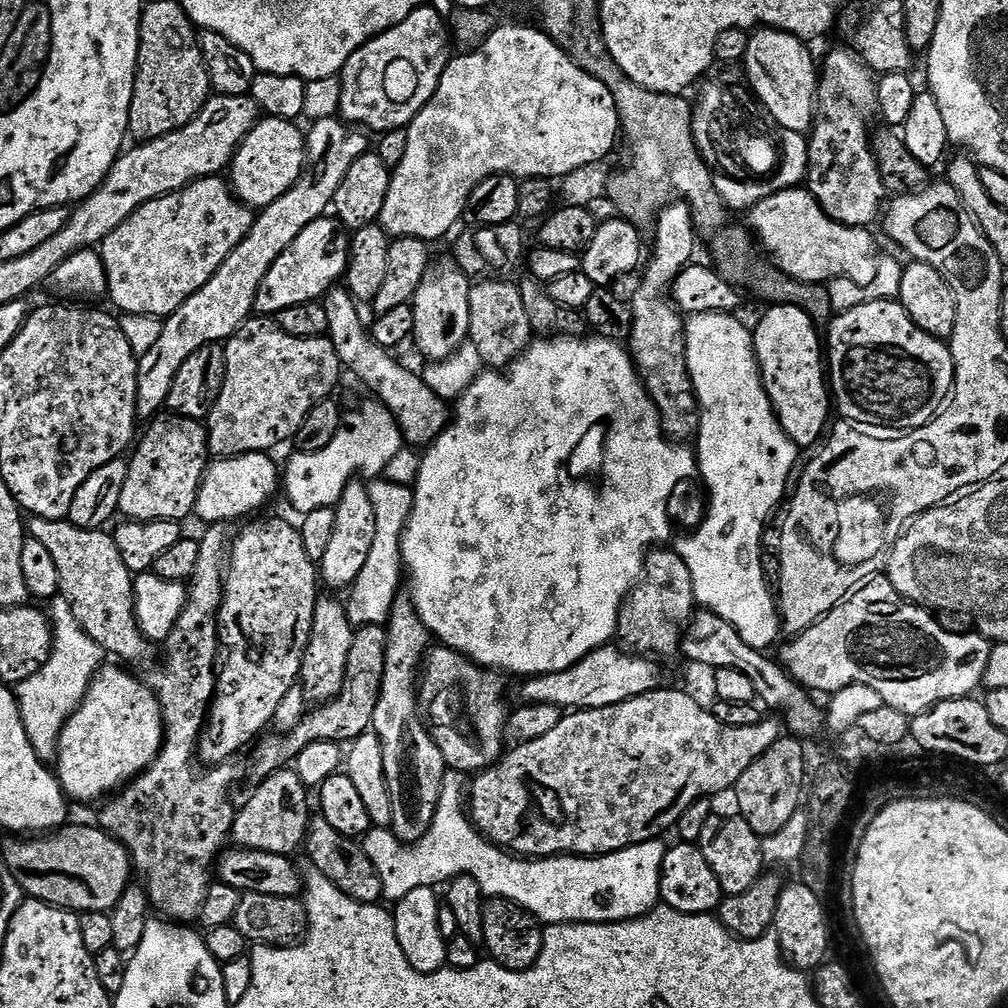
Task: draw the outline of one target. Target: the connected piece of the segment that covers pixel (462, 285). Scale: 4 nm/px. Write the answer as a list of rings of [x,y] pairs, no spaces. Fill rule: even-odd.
[[[451,263],[449,264],[450,265],[440,264],[437,268],[436,265],[429,267],[428,273],[424,276],[423,282],[418,286],[415,296],[413,296],[410,301],[414,314],[414,322],[416,323],[412,332],[414,343],[416,342],[417,346],[420,347],[421,354],[425,356],[425,361],[428,362],[450,358],[450,354],[454,354],[454,350],[461,348],[462,345],[468,340],[468,331],[470,330],[470,290],[472,289],[472,284],[470,283],[470,277],[468,277],[459,266],[453,266]]]

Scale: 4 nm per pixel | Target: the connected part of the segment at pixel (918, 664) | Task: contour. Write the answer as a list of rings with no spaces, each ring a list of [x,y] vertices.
[[[886,578],[871,580],[857,587],[844,603],[827,612],[806,631],[791,637],[787,641],[789,644],[778,655],[779,663],[788,669],[799,684],[813,693],[834,694],[851,684],[861,684],[870,686],[870,690],[878,690],[884,703],[894,710],[909,714],[925,712],[943,700],[971,697],[975,693],[972,691],[984,684],[986,666],[993,649],[990,641],[972,630],[963,636],[960,632],[943,628],[929,609],[904,600]]]

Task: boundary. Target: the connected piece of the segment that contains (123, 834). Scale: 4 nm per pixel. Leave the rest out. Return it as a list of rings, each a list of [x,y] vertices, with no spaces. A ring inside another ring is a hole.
[[[213,524],[207,529],[208,533],[205,536],[199,537],[200,549],[198,550],[198,566],[194,566],[194,574],[190,583],[187,585],[188,601],[182,610],[182,614],[178,614],[178,622],[174,622],[174,630],[166,641],[168,653],[164,656],[164,664],[160,664],[153,670],[149,676],[146,676],[146,683],[149,688],[156,694],[157,700],[160,702],[160,709],[164,715],[164,744],[160,748],[160,753],[157,754],[156,760],[144,772],[140,773],[135,780],[124,785],[115,794],[107,797],[103,801],[102,807],[104,809],[100,812],[100,820],[98,820],[99,827],[103,828],[105,832],[109,832],[118,843],[124,845],[128,849],[128,854],[132,858],[132,867],[137,873],[140,872],[144,875],[142,887],[148,892],[148,900],[151,907],[159,913],[161,917],[167,918],[172,922],[192,922],[197,919],[202,910],[202,906],[208,897],[208,890],[214,883],[214,865],[219,861],[221,852],[225,851],[226,845],[229,843],[232,835],[232,827],[236,821],[236,813],[238,811],[237,805],[232,805],[232,787],[236,784],[236,772],[232,769],[231,763],[222,764],[219,766],[209,767],[208,772],[199,772],[196,769],[198,765],[198,745],[200,742],[200,734],[204,731],[204,725],[208,719],[208,709],[212,707],[212,700],[216,697],[216,682],[218,679],[218,660],[216,664],[216,655],[221,655],[222,647],[220,643],[219,634],[219,610],[223,604],[224,586],[226,577],[226,565],[230,560],[230,553],[232,551],[234,532],[228,524]]]

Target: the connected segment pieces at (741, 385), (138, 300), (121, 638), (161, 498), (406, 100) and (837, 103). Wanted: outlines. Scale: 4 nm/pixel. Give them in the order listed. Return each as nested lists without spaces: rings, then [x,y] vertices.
[[[707,312],[697,316],[688,316],[684,326],[688,369],[690,370],[692,385],[696,391],[696,400],[700,404],[700,430],[694,440],[694,451],[696,461],[700,464],[700,479],[704,482],[707,496],[704,520],[697,528],[681,535],[684,537],[680,541],[678,541],[679,539],[675,541],[674,551],[686,562],[686,567],[690,569],[690,574],[694,578],[694,594],[697,605],[701,609],[718,614],[718,618],[726,618],[726,622],[730,622],[730,626],[734,626],[734,630],[738,630],[738,634],[742,634],[742,642],[746,642],[746,646],[768,650],[768,647],[779,638],[780,632],[782,636],[782,621],[777,601],[774,599],[773,589],[772,592],[768,589],[768,580],[764,577],[764,560],[760,557],[760,547],[764,544],[764,527],[767,526],[772,511],[778,506],[781,507],[782,489],[786,486],[786,478],[790,478],[790,470],[798,455],[798,446],[784,433],[784,427],[780,425],[780,419],[777,418],[776,411],[772,409],[772,403],[764,389],[764,380],[760,377],[760,364],[756,360],[753,333],[742,321],[736,319],[740,318],[727,312]]]
[[[219,175],[202,177],[179,192],[146,202],[99,245],[98,253],[104,259],[101,260],[102,267],[108,279],[108,296],[121,308],[121,313],[161,318],[171,316],[195,292],[206,286],[206,282],[210,282],[222,262],[226,262],[230,253],[248,237],[254,223],[253,209],[241,202],[227,179],[222,179]]]
[[[40,516],[27,521],[26,532],[31,539],[42,542],[42,546],[50,550],[58,565],[60,595],[70,602],[74,618],[78,618],[82,630],[86,630],[86,634],[98,642],[101,650],[109,657],[129,665],[150,659],[153,641],[144,635],[136,621],[134,573],[128,569],[126,562],[122,562],[115,535],[108,533],[107,536],[107,531],[94,528],[79,528],[68,519],[43,520]]]
[[[160,414],[147,428],[144,441],[142,436],[128,460],[126,486],[122,486],[119,515],[125,521],[184,522],[187,516],[191,517],[195,513],[198,492],[210,463],[207,427],[201,421],[185,416]]]
[[[431,6],[416,8],[405,20],[398,22],[381,36],[368,40],[344,63],[342,73],[342,102],[339,115],[347,123],[369,133],[383,134],[395,128],[407,128],[438,90],[438,82],[450,59],[450,37],[445,17]]]
[[[851,47],[836,48],[822,60],[822,71],[818,76],[818,95],[816,98],[816,118],[808,138],[808,174],[806,187],[808,193],[822,206],[822,210],[839,224],[851,228],[868,228],[879,221],[886,204],[884,179],[878,170],[876,154],[872,151],[873,129],[868,129],[872,119],[877,119],[880,107],[876,93],[877,77]]]

